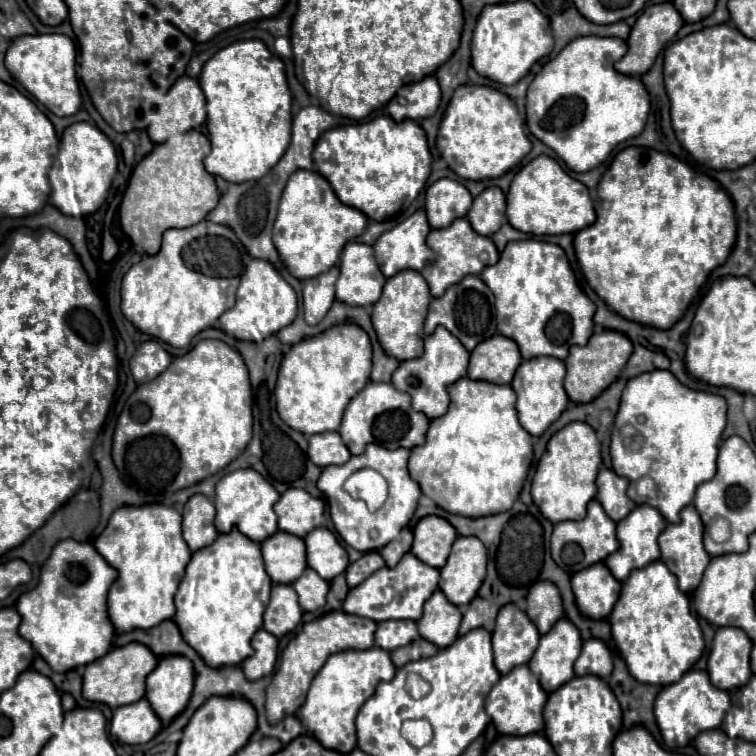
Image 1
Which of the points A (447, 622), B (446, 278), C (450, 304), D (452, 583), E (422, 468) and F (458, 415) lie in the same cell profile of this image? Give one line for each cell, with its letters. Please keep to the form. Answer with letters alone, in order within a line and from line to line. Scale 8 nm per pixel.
A
B
C
D
E F

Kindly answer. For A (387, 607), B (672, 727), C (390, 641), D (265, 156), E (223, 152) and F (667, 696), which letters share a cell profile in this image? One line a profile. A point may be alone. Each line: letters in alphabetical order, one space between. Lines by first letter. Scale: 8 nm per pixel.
A
B F
C
D E

